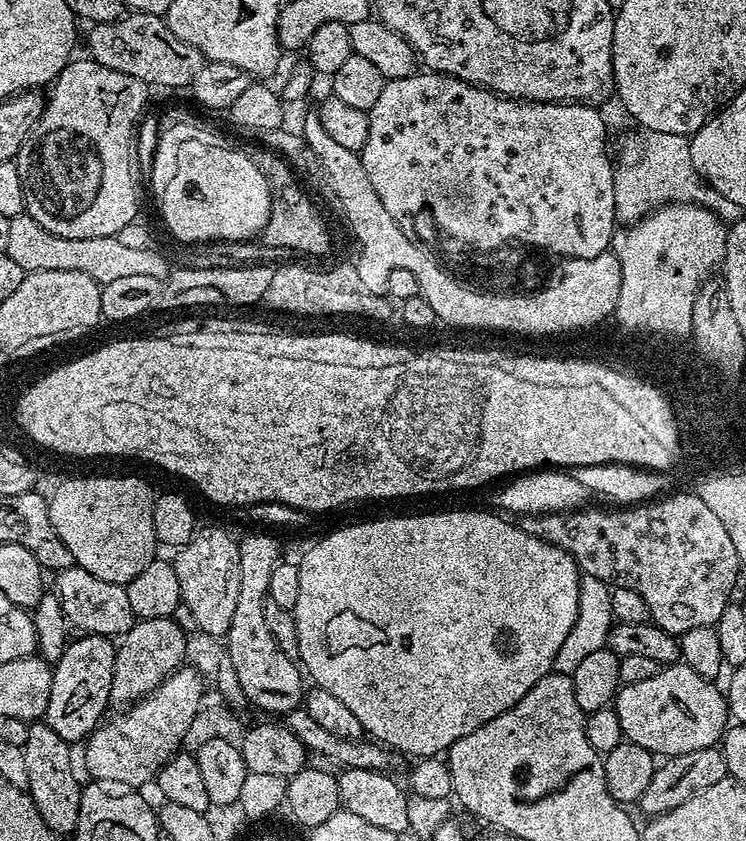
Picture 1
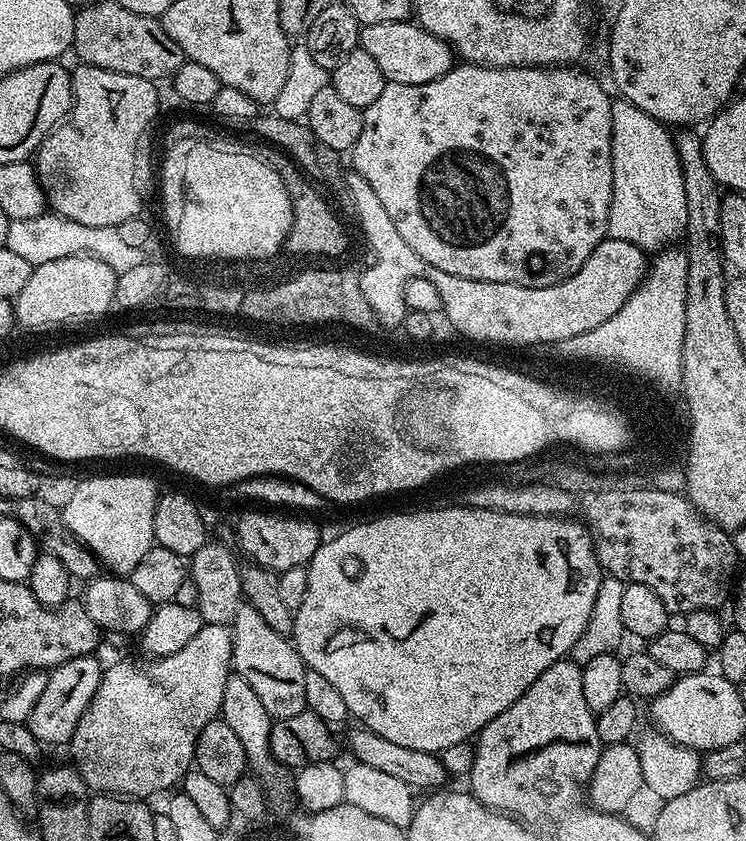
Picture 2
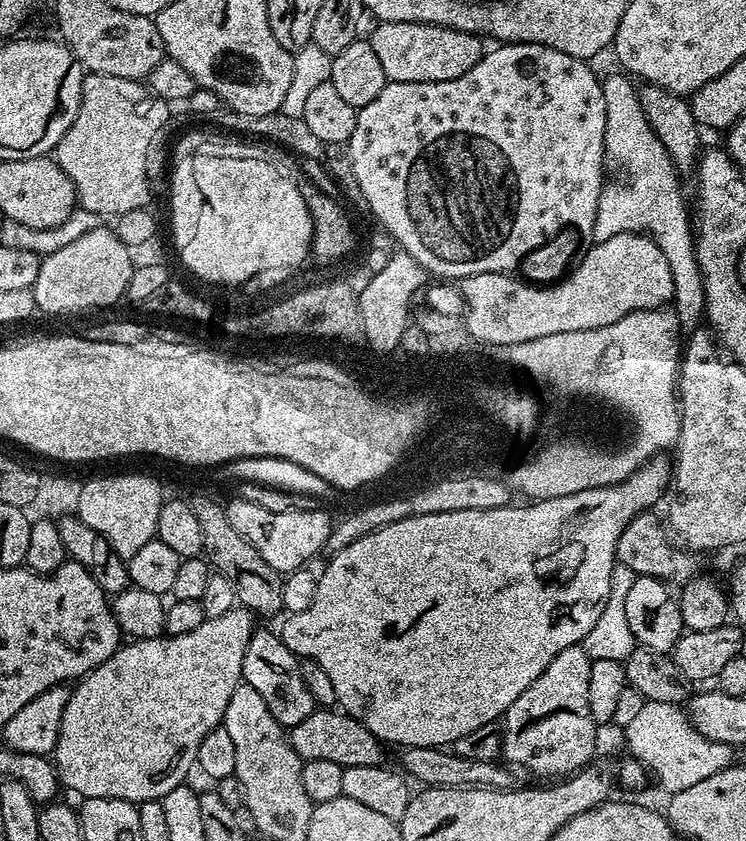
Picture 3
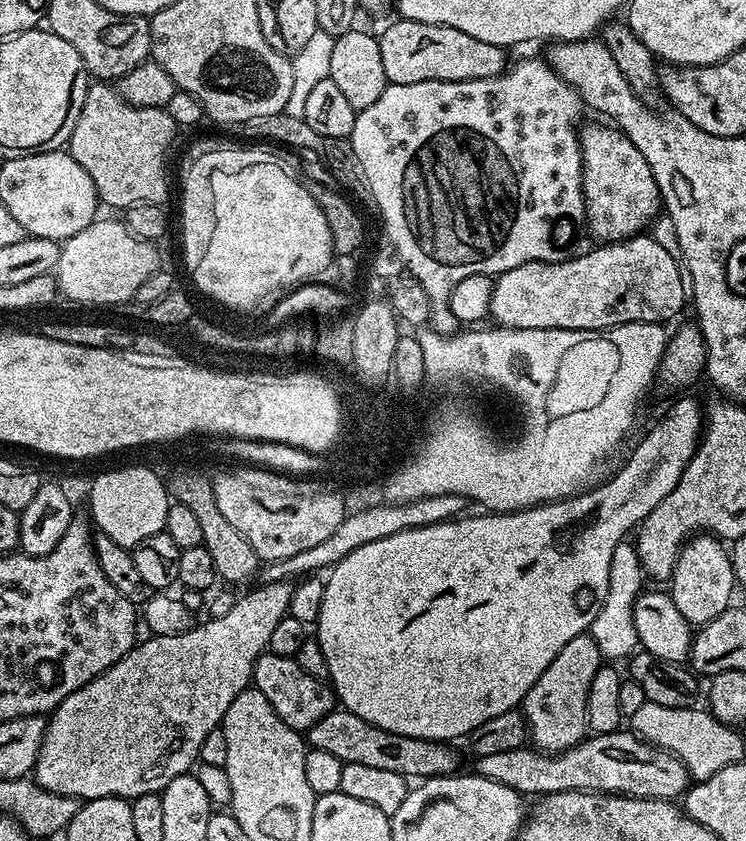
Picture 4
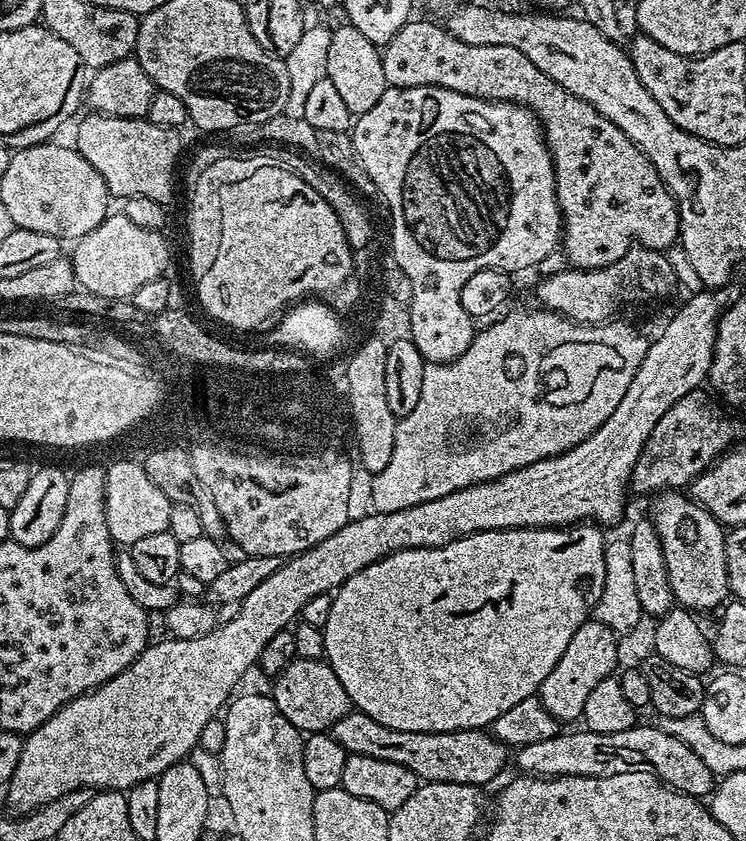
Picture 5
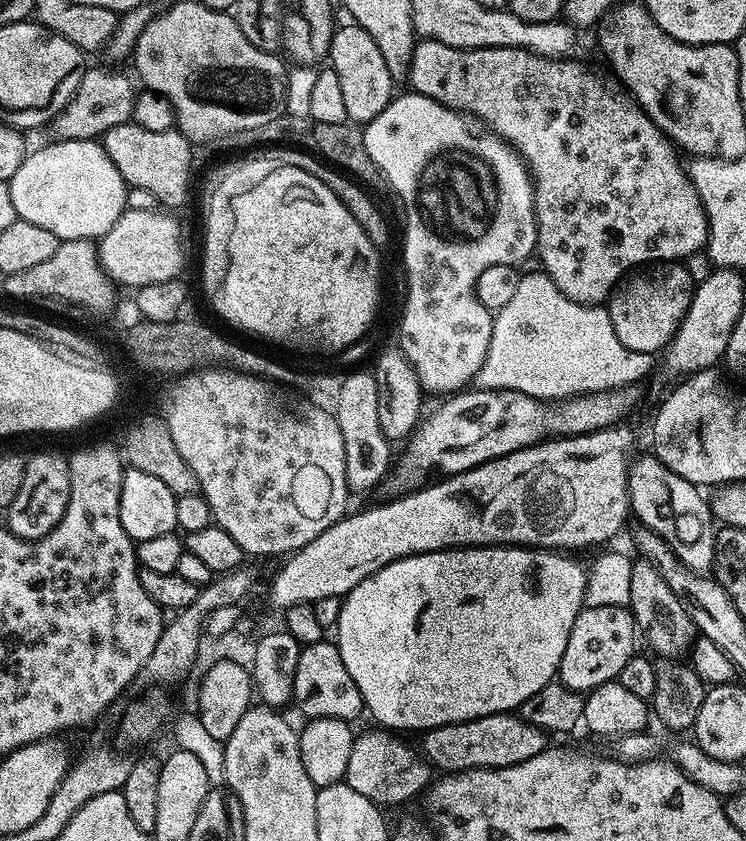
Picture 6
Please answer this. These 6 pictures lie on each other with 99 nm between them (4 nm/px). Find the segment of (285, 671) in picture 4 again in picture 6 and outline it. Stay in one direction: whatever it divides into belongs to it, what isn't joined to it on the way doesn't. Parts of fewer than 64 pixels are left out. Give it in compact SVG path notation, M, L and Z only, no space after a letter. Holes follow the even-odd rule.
M327 639L316 644L306 644L300 649L297 669L294 670L291 699L298 711L308 720L334 718L335 720L355 721L359 712L365 711L364 699L342 662L340 649Z

